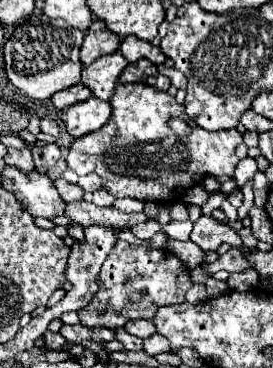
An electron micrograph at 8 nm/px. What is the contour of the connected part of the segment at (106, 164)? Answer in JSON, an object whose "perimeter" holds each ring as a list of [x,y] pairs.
{"perimeter":[[[129,83],[129,85],[117,85],[111,97],[111,119],[95,133],[83,135],[73,141],[67,165],[77,175],[97,173],[105,181],[105,191],[109,191],[115,197],[137,197],[137,199],[151,199],[153,203],[169,203],[183,195],[189,187],[197,185],[203,175],[233,175],[239,159],[235,155],[237,145],[241,145],[239,131],[237,129],[223,129],[219,131],[203,131],[195,133],[199,129],[195,123],[191,125],[191,132],[185,137],[175,135],[175,131],[169,127],[169,121],[173,117],[179,117],[183,121],[189,121],[185,113],[185,105],[177,103],[173,95],[165,91],[157,91],[155,87],[143,85],[143,83]]]}

